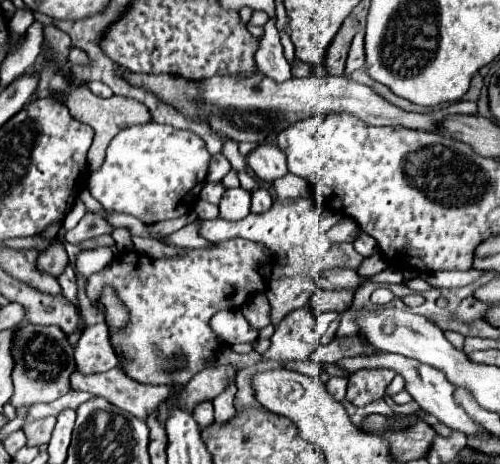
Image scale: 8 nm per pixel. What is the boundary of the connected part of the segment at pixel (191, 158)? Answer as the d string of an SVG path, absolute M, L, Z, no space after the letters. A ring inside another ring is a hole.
M148 122L124 128L112 138L104 164L88 178L88 190L108 212L130 214L144 224L156 224L194 210L208 164L210 152L194 132Z

